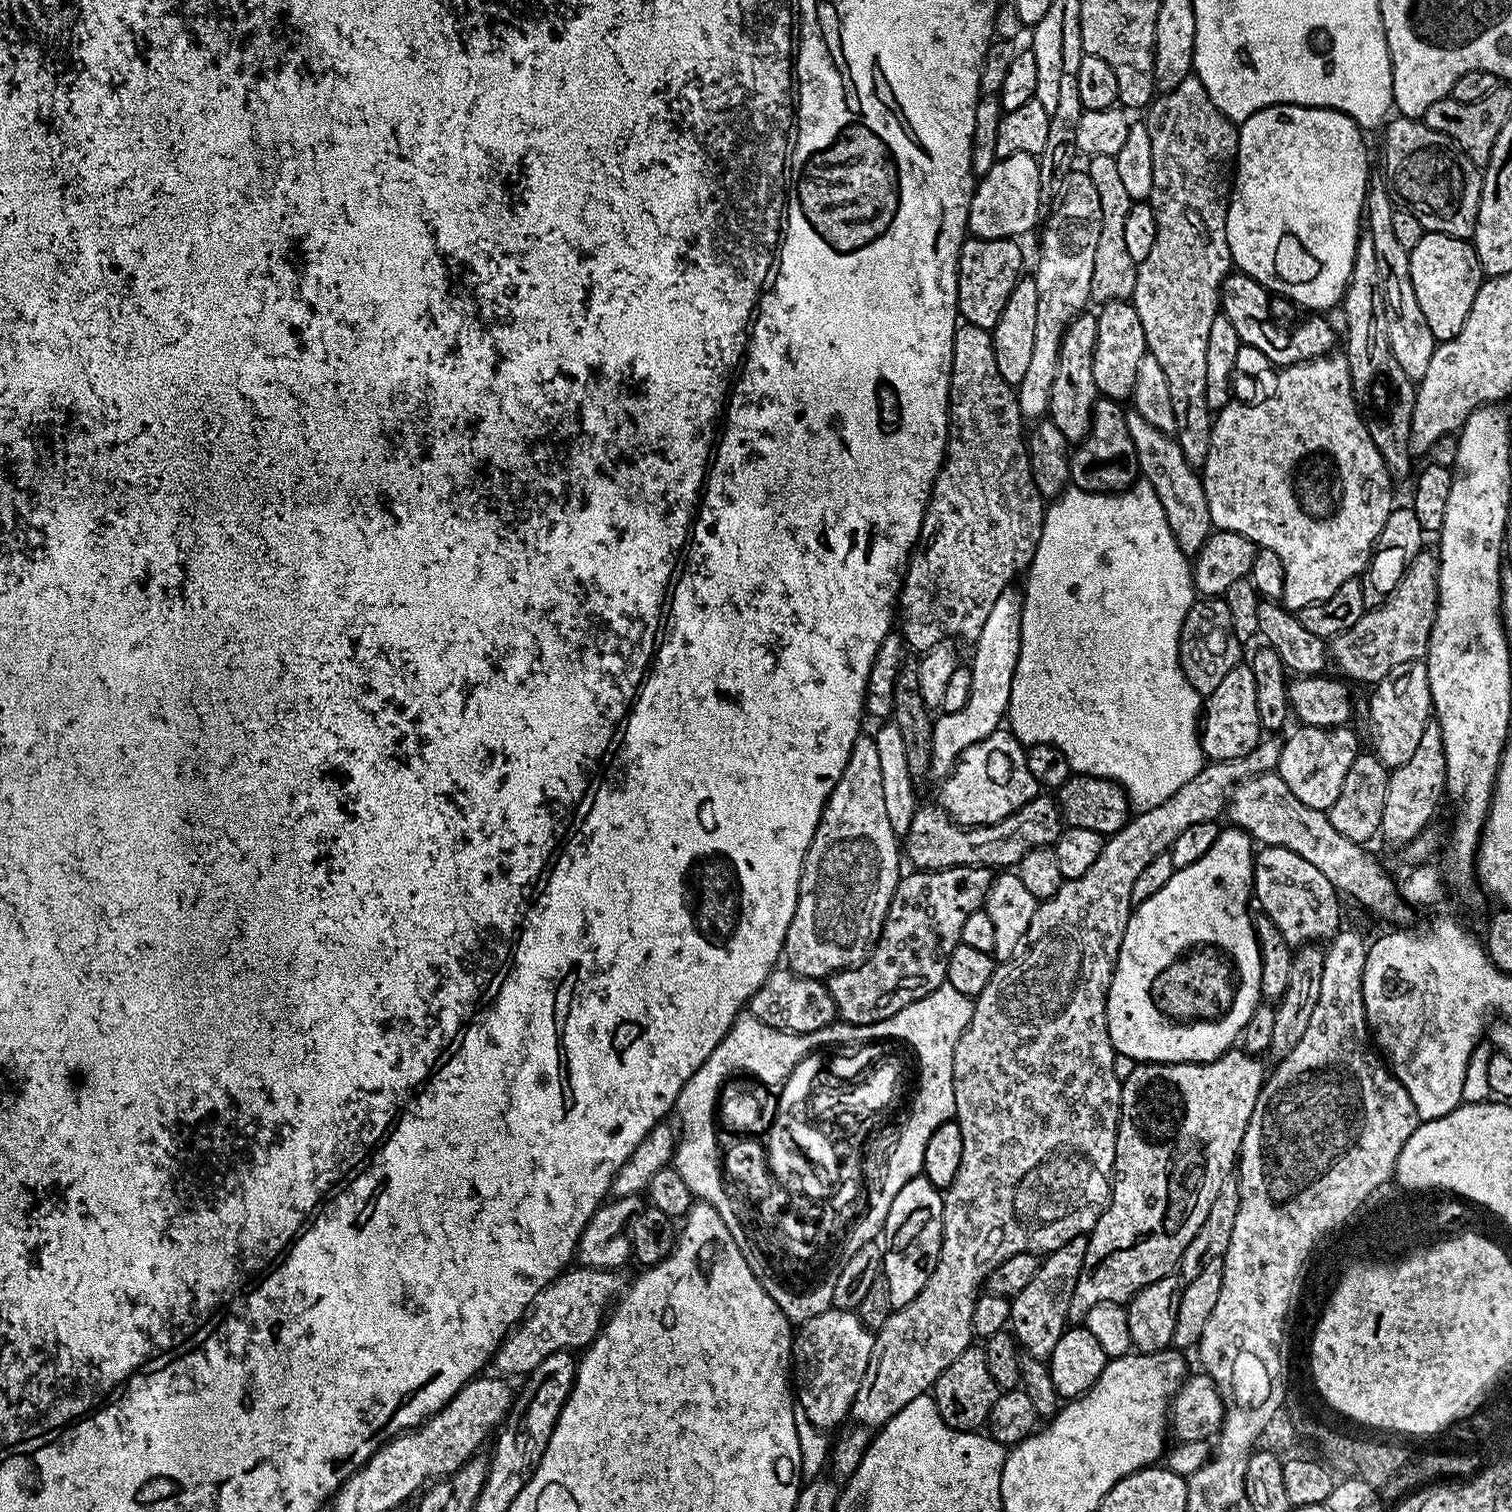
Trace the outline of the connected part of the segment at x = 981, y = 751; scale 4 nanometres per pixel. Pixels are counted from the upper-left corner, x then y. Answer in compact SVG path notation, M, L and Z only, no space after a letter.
M997 730L986 738L974 742L974 746L966 746L966 750L957 758L952 773L943 777L940 788L939 807L947 812L951 820L965 826L978 824L997 824L1002 818L1014 814L1026 802L1041 795L1042 789L1039 782L1030 774L1030 766L1026 766L1026 748L1021 744L1011 731Z

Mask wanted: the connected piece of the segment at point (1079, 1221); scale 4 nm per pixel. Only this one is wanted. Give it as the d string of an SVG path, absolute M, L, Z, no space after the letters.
M1261 739L1259 746L1250 750L1250 754L1233 760L1205 763L1202 771L1194 778L1190 778L1190 782L1186 782L1186 786L1182 786L1182 790L1170 794L1170 798L1166 802L1153 808L1137 811L1119 832L1105 839L1102 854L1098 854L1098 862L1094 862L1094 866L1090 866L1090 870L1086 870L1086 874L1082 874L1082 878L1065 880L1063 886L1058 890L1058 894L1054 894L1049 900L1037 903L1036 913L1022 938L1019 950L1014 953L1011 960L997 963L986 990L982 990L982 994L975 997L970 1022L958 1038L958 1046L954 1046L954 1106L956 1107L954 1119L962 1130L962 1162L958 1166L958 1174L954 1174L954 1182L950 1182L950 1186L943 1193L944 1213L942 1214L940 1260L934 1266L926 1286L922 1286L918 1298L914 1298L914 1302L910 1302L906 1306L893 1310L885 1324L875 1333L870 1362L866 1366L866 1374L862 1374L862 1386L858 1386L858 1394L854 1394L850 1413L853 1421L856 1419L858 1423L872 1428L871 1430L883 1428L886 1421L894 1418L894 1414L898 1414L898 1410L902 1410L902 1406L906 1406L906 1402L914 1402L914 1398L925 1395L946 1370L946 1366L953 1364L969 1348L974 1340L972 1319L974 1318L976 1297L981 1295L982 1285L994 1270L994 1266L1006 1262L1010 1257L1017 1256L1020 1252L1037 1254L1053 1252L1074 1238L1088 1236L1095 1228L1098 1218L1107 1208L1108 1201L1112 1199L1112 1177L1116 1166L1116 1135L1120 1125L1120 1085L1122 1082L1114 1070L1114 1058L1118 1053L1113 1048L1112 1039L1108 1033L1106 1006L1108 1005L1112 972L1116 969L1116 955L1120 953L1122 938L1128 925L1128 917L1132 915L1134 907L1132 902L1134 881L1138 878L1138 874L1142 874L1142 869L1150 861L1158 858L1158 854L1171 849L1174 838L1178 838L1178 834L1184 833L1186 829L1195 826L1198 822L1216 820L1219 817L1219 812L1221 815L1225 811L1229 795L1236 785L1241 784L1244 780L1249 780L1251 776L1277 771L1280 767L1280 755L1283 749L1283 739Z

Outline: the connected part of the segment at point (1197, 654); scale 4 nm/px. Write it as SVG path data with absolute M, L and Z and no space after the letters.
M1197 598L1193 600L1180 631L1180 668L1185 678L1201 697L1207 698L1241 663L1242 642L1234 634L1234 622L1230 622L1230 606L1222 598Z

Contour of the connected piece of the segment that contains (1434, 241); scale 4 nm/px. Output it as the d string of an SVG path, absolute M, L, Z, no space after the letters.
M1425 232L1422 242L1418 242L1418 246L1414 246L1414 250L1408 254L1410 258L1410 282L1414 282L1414 294L1418 294L1418 306L1422 306L1422 315L1426 317L1427 324L1434 334L1434 338L1438 342L1443 342L1454 338L1454 334L1458 334L1458 330L1462 330L1462 322L1466 322L1466 314L1470 314L1470 306L1474 306L1474 298L1478 294L1482 281L1485 279L1484 271L1480 269L1480 263L1476 257L1476 249L1469 241L1459 240L1453 236L1446 234L1438 234L1437 232Z

